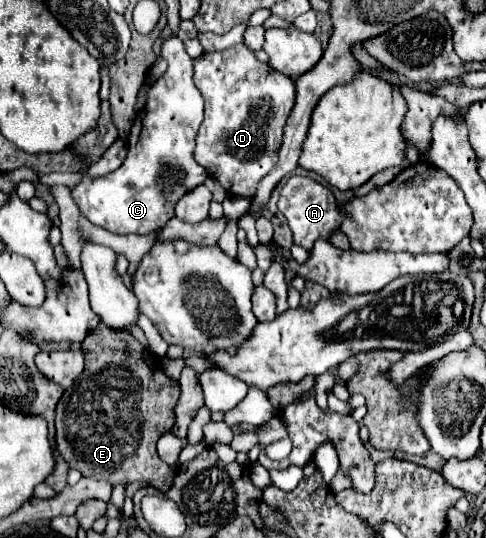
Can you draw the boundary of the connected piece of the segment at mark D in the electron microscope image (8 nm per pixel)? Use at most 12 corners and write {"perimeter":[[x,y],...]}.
{"perimeter":[[243,44],[205,54],[195,160],[253,198],[295,82]]}

